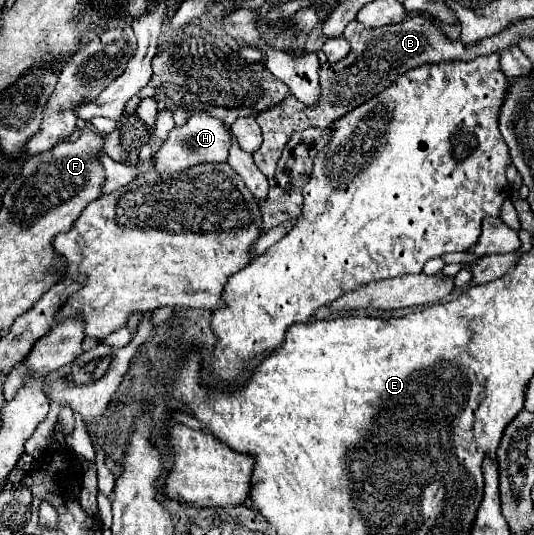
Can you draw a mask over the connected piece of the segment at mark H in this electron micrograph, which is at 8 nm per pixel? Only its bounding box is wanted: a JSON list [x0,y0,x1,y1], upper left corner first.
[155,109,229,173]

